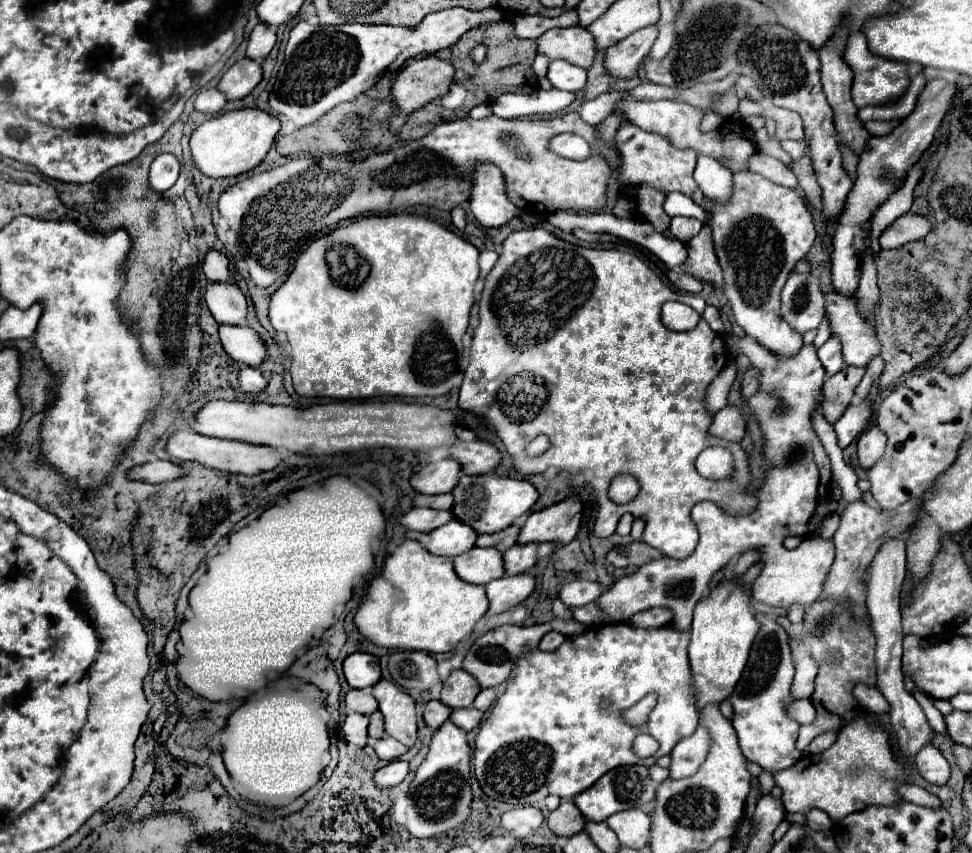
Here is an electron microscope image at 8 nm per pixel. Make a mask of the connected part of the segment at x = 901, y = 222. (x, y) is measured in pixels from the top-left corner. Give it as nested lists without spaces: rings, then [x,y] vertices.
[[[903,214],[881,234],[881,248],[899,248],[907,242],[921,240],[933,230],[933,220],[919,214]]]

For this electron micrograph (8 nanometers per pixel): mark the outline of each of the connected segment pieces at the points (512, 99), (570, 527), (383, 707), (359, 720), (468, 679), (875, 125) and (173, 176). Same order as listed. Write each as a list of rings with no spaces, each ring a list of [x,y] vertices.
[[[537,90],[531,94],[503,94],[492,105],[493,114],[503,119],[561,112],[575,100],[573,92]]]
[[[575,498],[563,500],[539,512],[531,512],[521,526],[517,544],[553,542],[555,546],[569,544],[579,532],[581,502]]]
[[[385,678],[373,686],[373,696],[377,698],[379,710],[385,718],[385,732],[411,748],[417,740],[415,700],[397,684]]]
[[[349,714],[343,722],[343,738],[349,742],[349,744],[355,744],[355,746],[365,746],[367,744],[367,724],[369,724],[369,718],[363,716],[363,714]]]
[[[453,670],[449,678],[443,682],[441,702],[449,708],[467,708],[473,704],[479,692],[481,686],[471,674],[467,674],[465,670]]]
[[[889,120],[889,122],[865,122],[863,126],[865,126],[865,130],[867,130],[869,134],[873,134],[873,136],[875,136],[875,134],[877,134],[877,136],[881,134],[881,136],[883,136],[883,134],[889,134],[897,124],[899,124],[899,120]]]
[[[159,154],[149,170],[149,184],[155,192],[167,192],[179,178],[181,164],[173,154]]]

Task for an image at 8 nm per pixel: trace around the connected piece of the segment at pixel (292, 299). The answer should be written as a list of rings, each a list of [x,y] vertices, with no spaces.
[[[395,214],[395,216],[367,216],[351,222],[349,226],[337,228],[329,236],[315,240],[297,260],[287,282],[273,294],[269,306],[269,320],[277,332],[285,332],[293,350],[291,376],[293,388],[299,396],[327,396],[337,400],[359,400],[375,396],[445,396],[453,388],[453,376],[457,374],[459,358],[463,354],[461,338],[469,326],[469,310],[475,304],[475,282],[479,278],[479,250],[473,248],[461,236],[415,214]]]

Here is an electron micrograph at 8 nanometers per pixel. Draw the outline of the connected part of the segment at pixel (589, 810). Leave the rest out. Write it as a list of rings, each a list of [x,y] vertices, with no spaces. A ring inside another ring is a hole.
[[[621,766],[609,770],[605,776],[601,776],[601,780],[597,780],[597,784],[579,792],[573,798],[573,802],[587,822],[603,822],[615,812],[629,808],[643,808],[647,802],[655,798],[655,788],[657,784],[649,778],[649,770],[645,766]]]

